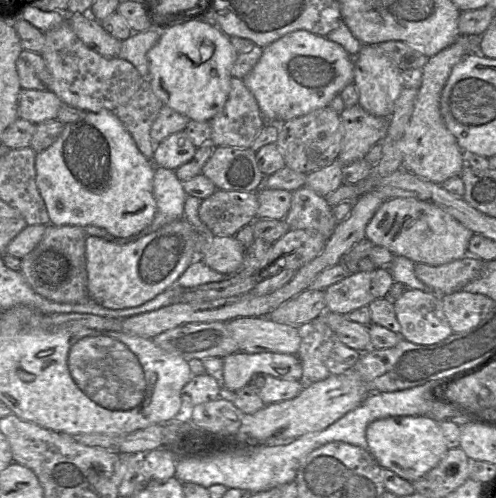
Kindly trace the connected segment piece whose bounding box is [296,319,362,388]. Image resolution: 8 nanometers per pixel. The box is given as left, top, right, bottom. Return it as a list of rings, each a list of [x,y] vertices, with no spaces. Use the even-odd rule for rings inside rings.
[[[314,319],[298,327],[301,339],[297,357],[302,365],[300,382],[303,388],[314,382],[323,380],[331,375],[337,375],[354,367],[362,352],[345,345],[336,333],[322,320]]]

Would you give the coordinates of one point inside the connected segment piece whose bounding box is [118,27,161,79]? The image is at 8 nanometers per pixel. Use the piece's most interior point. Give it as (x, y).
(134, 49)

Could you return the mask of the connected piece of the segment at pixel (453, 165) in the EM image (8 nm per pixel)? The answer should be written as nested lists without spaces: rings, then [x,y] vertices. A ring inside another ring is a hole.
[[[460,36],[447,48],[428,58],[422,68],[423,78],[414,103],[414,110],[404,136],[399,142],[403,168],[423,179],[442,184],[459,176],[466,164],[466,153],[459,147],[455,136],[448,130],[440,111],[441,94],[452,68],[470,53],[478,53],[479,37]]]

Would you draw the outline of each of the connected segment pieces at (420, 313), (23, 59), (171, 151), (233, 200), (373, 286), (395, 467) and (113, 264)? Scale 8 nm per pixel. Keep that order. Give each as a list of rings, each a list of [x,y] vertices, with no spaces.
[[[408,288],[394,301],[396,318],[403,339],[420,345],[432,345],[453,333],[443,312],[441,296]]]
[[[23,50],[16,61],[22,89],[48,90],[51,75],[40,53]]]
[[[185,131],[177,132],[155,145],[152,163],[156,167],[176,170],[189,162],[197,148]]]
[[[217,189],[201,201],[199,218],[214,236],[235,236],[245,225],[257,219],[259,202],[257,192],[239,192]]]
[[[388,269],[351,273],[325,289],[326,310],[348,315],[353,310],[387,296],[394,279]]]
[[[428,416],[378,419],[366,428],[368,451],[382,467],[413,482],[436,467],[448,451],[440,424]]]
[[[184,218],[126,244],[88,236],[86,268],[89,299],[112,310],[133,308],[148,302],[174,286],[194,262],[195,243],[196,232]]]

